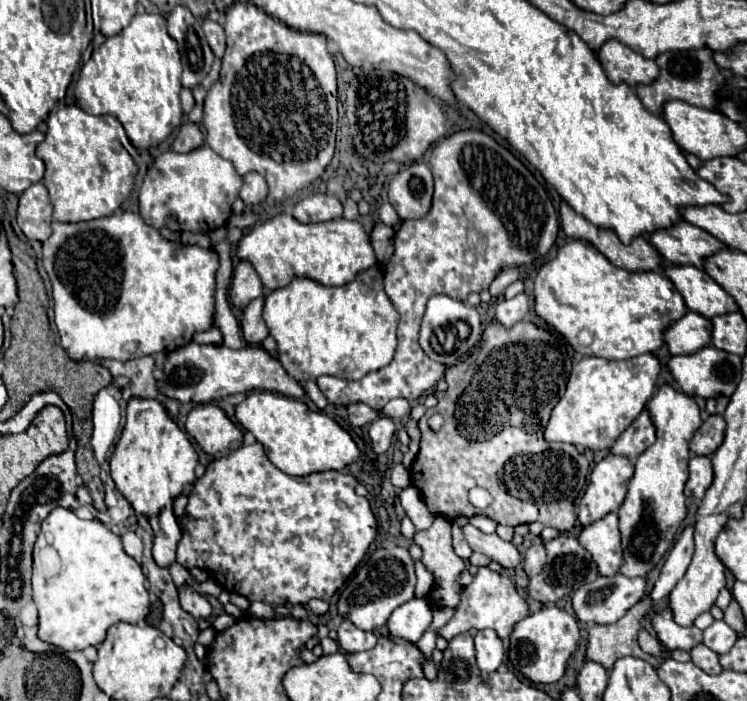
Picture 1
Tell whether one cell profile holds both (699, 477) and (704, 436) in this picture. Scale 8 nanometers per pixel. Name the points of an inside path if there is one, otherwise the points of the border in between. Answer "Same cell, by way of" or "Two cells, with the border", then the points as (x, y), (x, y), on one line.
Two cells, with the border (692, 454), (711, 457)

